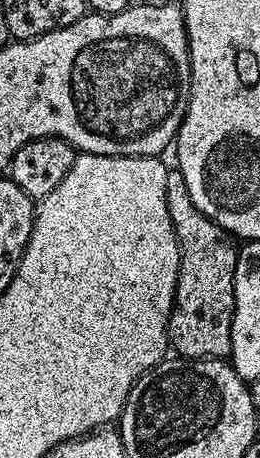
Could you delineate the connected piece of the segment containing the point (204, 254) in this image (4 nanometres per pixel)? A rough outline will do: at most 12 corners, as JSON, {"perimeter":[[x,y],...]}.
{"perimeter":[[169,169],[180,245],[168,321],[181,358],[227,359],[237,239]]}

